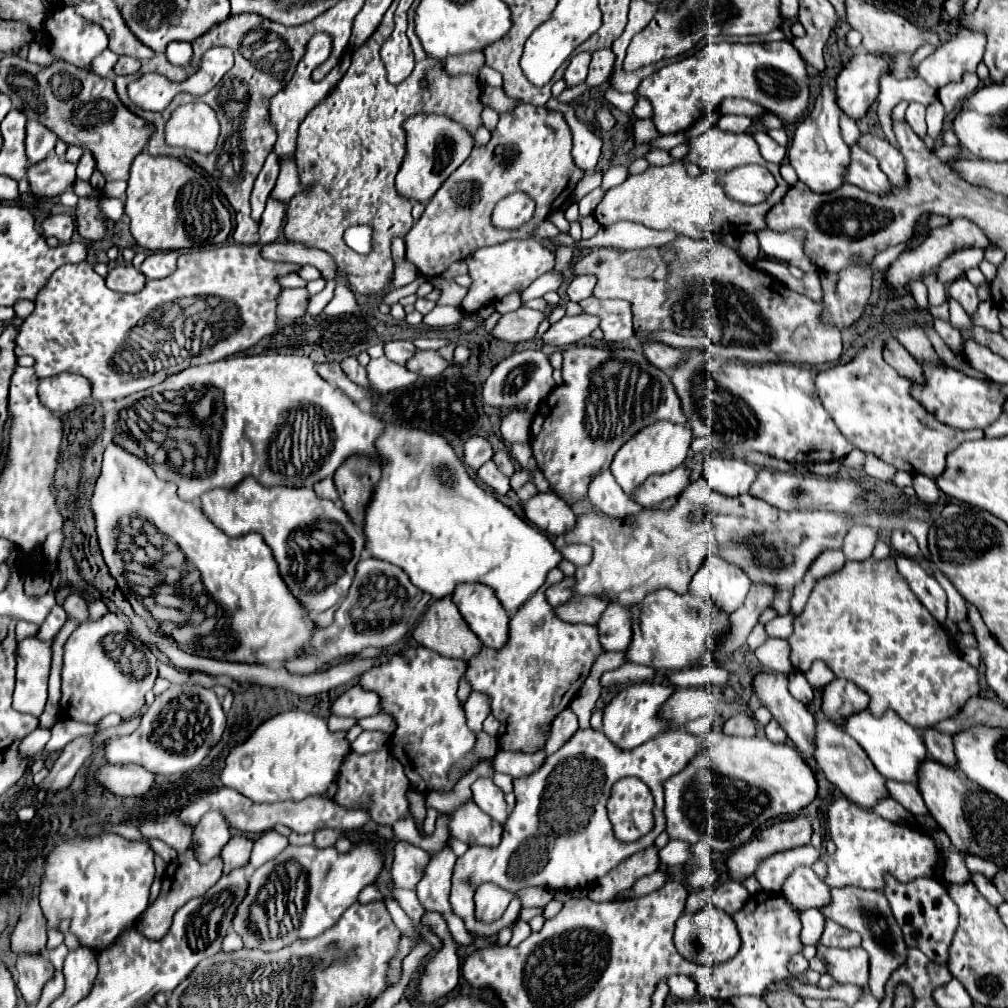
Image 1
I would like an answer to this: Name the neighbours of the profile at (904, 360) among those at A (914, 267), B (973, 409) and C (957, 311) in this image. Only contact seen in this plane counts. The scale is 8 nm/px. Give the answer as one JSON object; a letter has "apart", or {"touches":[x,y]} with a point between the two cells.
{"A":"apart","B":{"touches":[924,378]},"C":"apart"}

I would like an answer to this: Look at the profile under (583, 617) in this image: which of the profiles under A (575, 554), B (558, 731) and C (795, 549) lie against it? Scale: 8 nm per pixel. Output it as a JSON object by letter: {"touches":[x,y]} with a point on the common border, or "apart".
{"A":"apart","B":"apart","C":{"touches":[593,594]}}

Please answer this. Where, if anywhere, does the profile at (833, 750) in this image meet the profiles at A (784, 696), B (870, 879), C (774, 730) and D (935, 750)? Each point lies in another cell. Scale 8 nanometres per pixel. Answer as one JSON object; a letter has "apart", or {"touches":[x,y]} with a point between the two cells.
{"A":{"touches":[813,739]},"B":{"touches":[855,803]},"C":"apart","D":"apart"}

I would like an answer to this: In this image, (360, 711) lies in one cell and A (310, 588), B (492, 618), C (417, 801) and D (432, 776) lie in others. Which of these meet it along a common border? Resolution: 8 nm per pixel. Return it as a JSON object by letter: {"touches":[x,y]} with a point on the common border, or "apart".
{"A":"apart","B":"apart","C":"apart","D":{"touches":[371,691]}}

